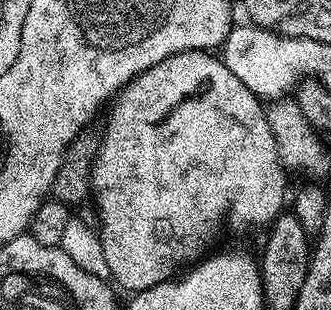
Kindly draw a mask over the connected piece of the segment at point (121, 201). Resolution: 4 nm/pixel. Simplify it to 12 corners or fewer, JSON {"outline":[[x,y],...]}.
{"outline":[[212,51],[117,93],[93,163],[110,277],[273,223],[264,103]]}

